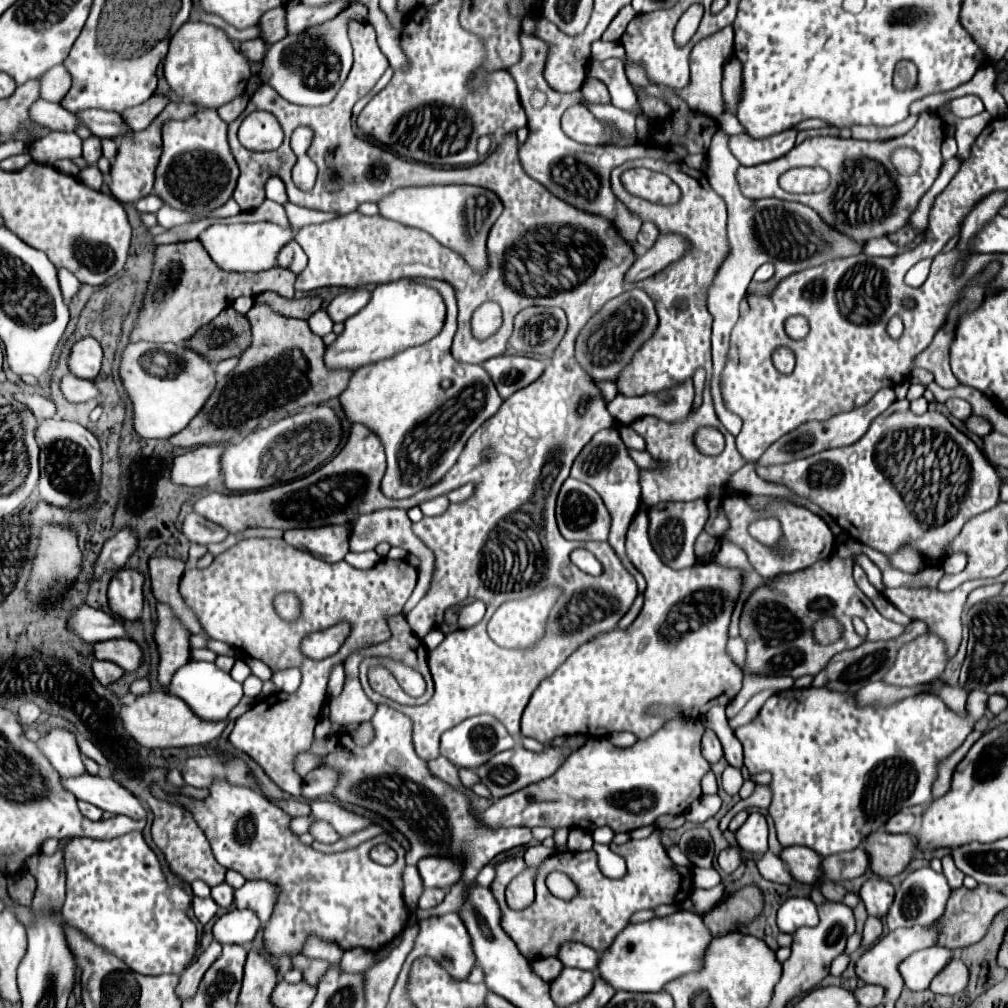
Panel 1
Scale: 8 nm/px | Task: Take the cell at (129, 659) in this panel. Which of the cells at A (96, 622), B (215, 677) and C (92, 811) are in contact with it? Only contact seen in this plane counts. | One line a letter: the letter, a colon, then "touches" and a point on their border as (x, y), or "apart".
A: touches (110, 639)
B: apart
C: apart

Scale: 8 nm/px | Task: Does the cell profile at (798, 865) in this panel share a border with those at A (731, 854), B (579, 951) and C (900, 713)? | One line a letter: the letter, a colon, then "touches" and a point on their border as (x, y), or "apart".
A: apart
B: apart
C: touches (806, 847)

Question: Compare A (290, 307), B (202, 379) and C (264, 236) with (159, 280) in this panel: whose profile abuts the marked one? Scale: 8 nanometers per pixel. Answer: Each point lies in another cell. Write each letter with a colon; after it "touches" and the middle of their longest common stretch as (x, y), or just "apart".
A: touches (275, 293)
B: touches (158, 342)
C: touches (227, 269)

